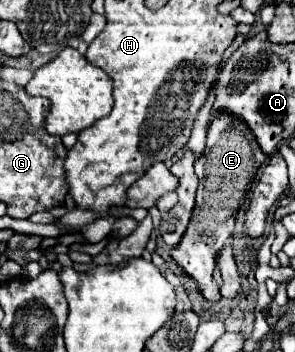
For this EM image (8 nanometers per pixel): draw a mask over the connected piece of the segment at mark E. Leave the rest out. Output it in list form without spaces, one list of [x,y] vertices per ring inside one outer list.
[[[217,114],[213,124],[207,130],[207,142],[215,142],[197,162],[195,174],[199,176],[199,188],[195,198],[195,210],[191,214],[191,222],[169,256],[179,264],[179,268],[197,282],[199,292],[207,302],[219,302],[219,284],[213,280],[213,270],[217,266],[215,258],[225,242],[235,234],[235,216],[241,208],[247,192],[253,186],[253,176],[257,168],[265,162],[265,154],[255,142],[251,130],[231,114]]]

